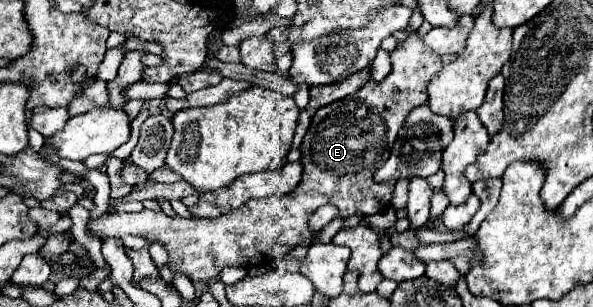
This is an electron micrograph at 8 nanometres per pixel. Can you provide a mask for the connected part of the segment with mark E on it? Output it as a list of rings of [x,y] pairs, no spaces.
[[[417,33],[409,35],[403,43],[397,43],[395,51],[391,53],[391,73],[381,81],[369,81],[365,87],[361,87],[355,95],[349,95],[341,101],[335,101],[327,107],[321,107],[315,111],[311,127],[301,143],[301,163],[303,163],[303,179],[297,185],[295,191],[289,195],[277,195],[277,197],[265,197],[265,199],[253,199],[241,205],[239,209],[233,209],[225,215],[219,215],[215,219],[183,219],[183,217],[169,217],[163,211],[151,211],[143,209],[139,213],[105,213],[99,219],[91,219],[87,223],[87,231],[99,239],[103,237],[125,237],[125,235],[137,235],[145,237],[153,243],[165,245],[169,253],[167,267],[175,273],[185,273],[191,281],[211,281],[217,279],[223,267],[257,267],[271,263],[273,259],[281,259],[291,249],[303,245],[309,247],[315,243],[315,233],[307,227],[309,217],[315,213],[317,207],[329,203],[339,209],[339,215],[343,219],[363,213],[363,215],[375,215],[383,213],[391,205],[391,195],[395,189],[395,183],[375,183],[373,173],[389,159],[391,147],[395,143],[395,137],[399,133],[399,127],[405,123],[405,117],[411,109],[427,103],[427,83],[433,79],[433,75],[443,67],[441,57],[435,55],[435,51],[429,51],[425,43],[421,43],[421,37]]]

